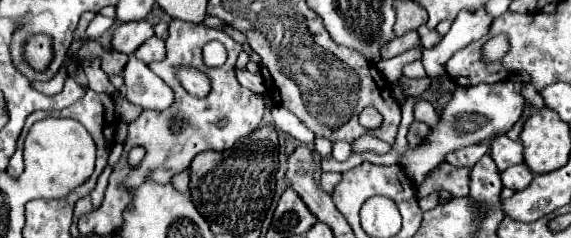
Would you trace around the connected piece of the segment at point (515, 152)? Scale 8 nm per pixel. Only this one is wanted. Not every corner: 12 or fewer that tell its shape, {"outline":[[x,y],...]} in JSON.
{"outline":[[496,136],[490,156],[498,170],[522,162],[522,144]]}

